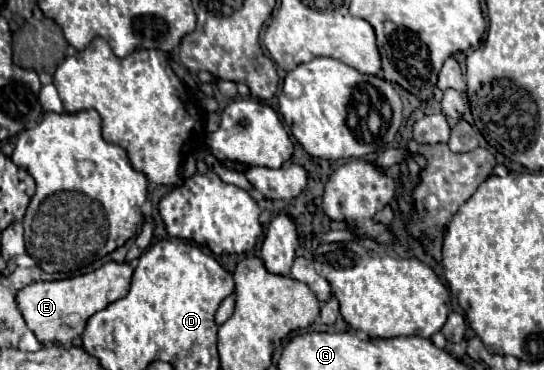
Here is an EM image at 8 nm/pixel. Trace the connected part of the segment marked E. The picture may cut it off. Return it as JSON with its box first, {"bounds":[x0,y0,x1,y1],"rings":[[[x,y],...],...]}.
{"bounds":[16,262,132,344],"rings":[[[108,262],[102,268],[76,278],[28,284],[24,286],[24,290],[18,290],[16,304],[26,320],[26,326],[34,332],[38,342],[66,344],[72,342],[76,336],[82,336],[86,322],[92,314],[124,298],[130,290],[130,280],[132,280],[132,268],[128,264]]]}

